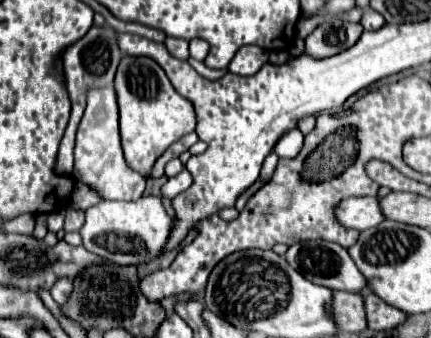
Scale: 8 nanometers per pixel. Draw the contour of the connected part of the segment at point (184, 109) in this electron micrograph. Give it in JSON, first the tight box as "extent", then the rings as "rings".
{"extent":[115,56,195,176],"rings":[[[123,56],[115,74],[119,127],[127,164],[141,176],[149,176],[155,160],[181,136],[195,130],[193,104],[179,96],[163,68],[147,56]]]}

